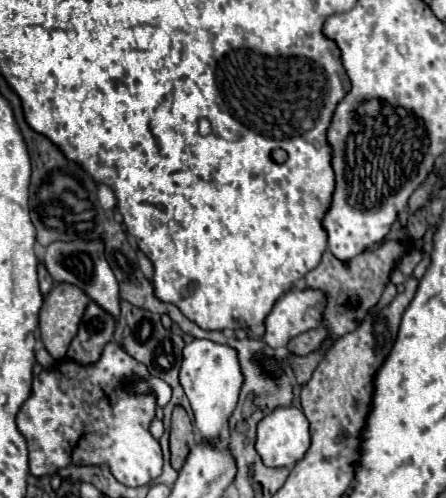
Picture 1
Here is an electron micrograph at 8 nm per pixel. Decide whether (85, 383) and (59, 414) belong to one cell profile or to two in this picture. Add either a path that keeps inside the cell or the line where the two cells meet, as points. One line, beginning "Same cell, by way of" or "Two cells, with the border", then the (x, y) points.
Same cell, by way of (75, 411)

